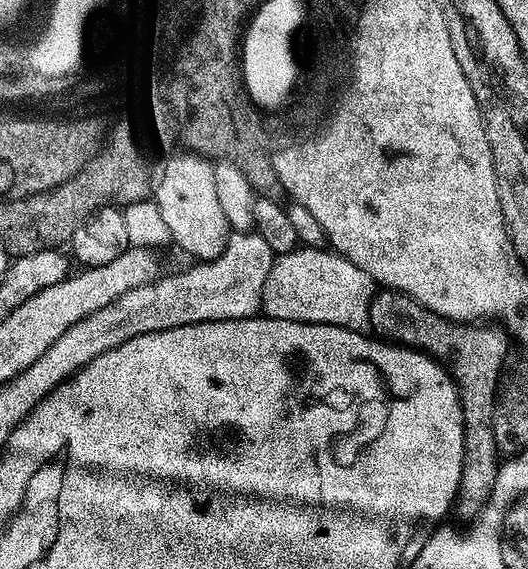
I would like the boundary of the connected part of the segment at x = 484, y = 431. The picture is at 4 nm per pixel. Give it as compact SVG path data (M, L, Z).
M393 290L375 291L371 300L370 328L373 335L383 341L426 353L447 369L454 379L462 403L462 424L466 427L456 512L458 508L462 516L477 517L492 494L500 463L496 438L492 434L492 410L504 376L502 363L511 344L507 333L498 326L471 326L466 322L449 320L420 306L406 293Z

